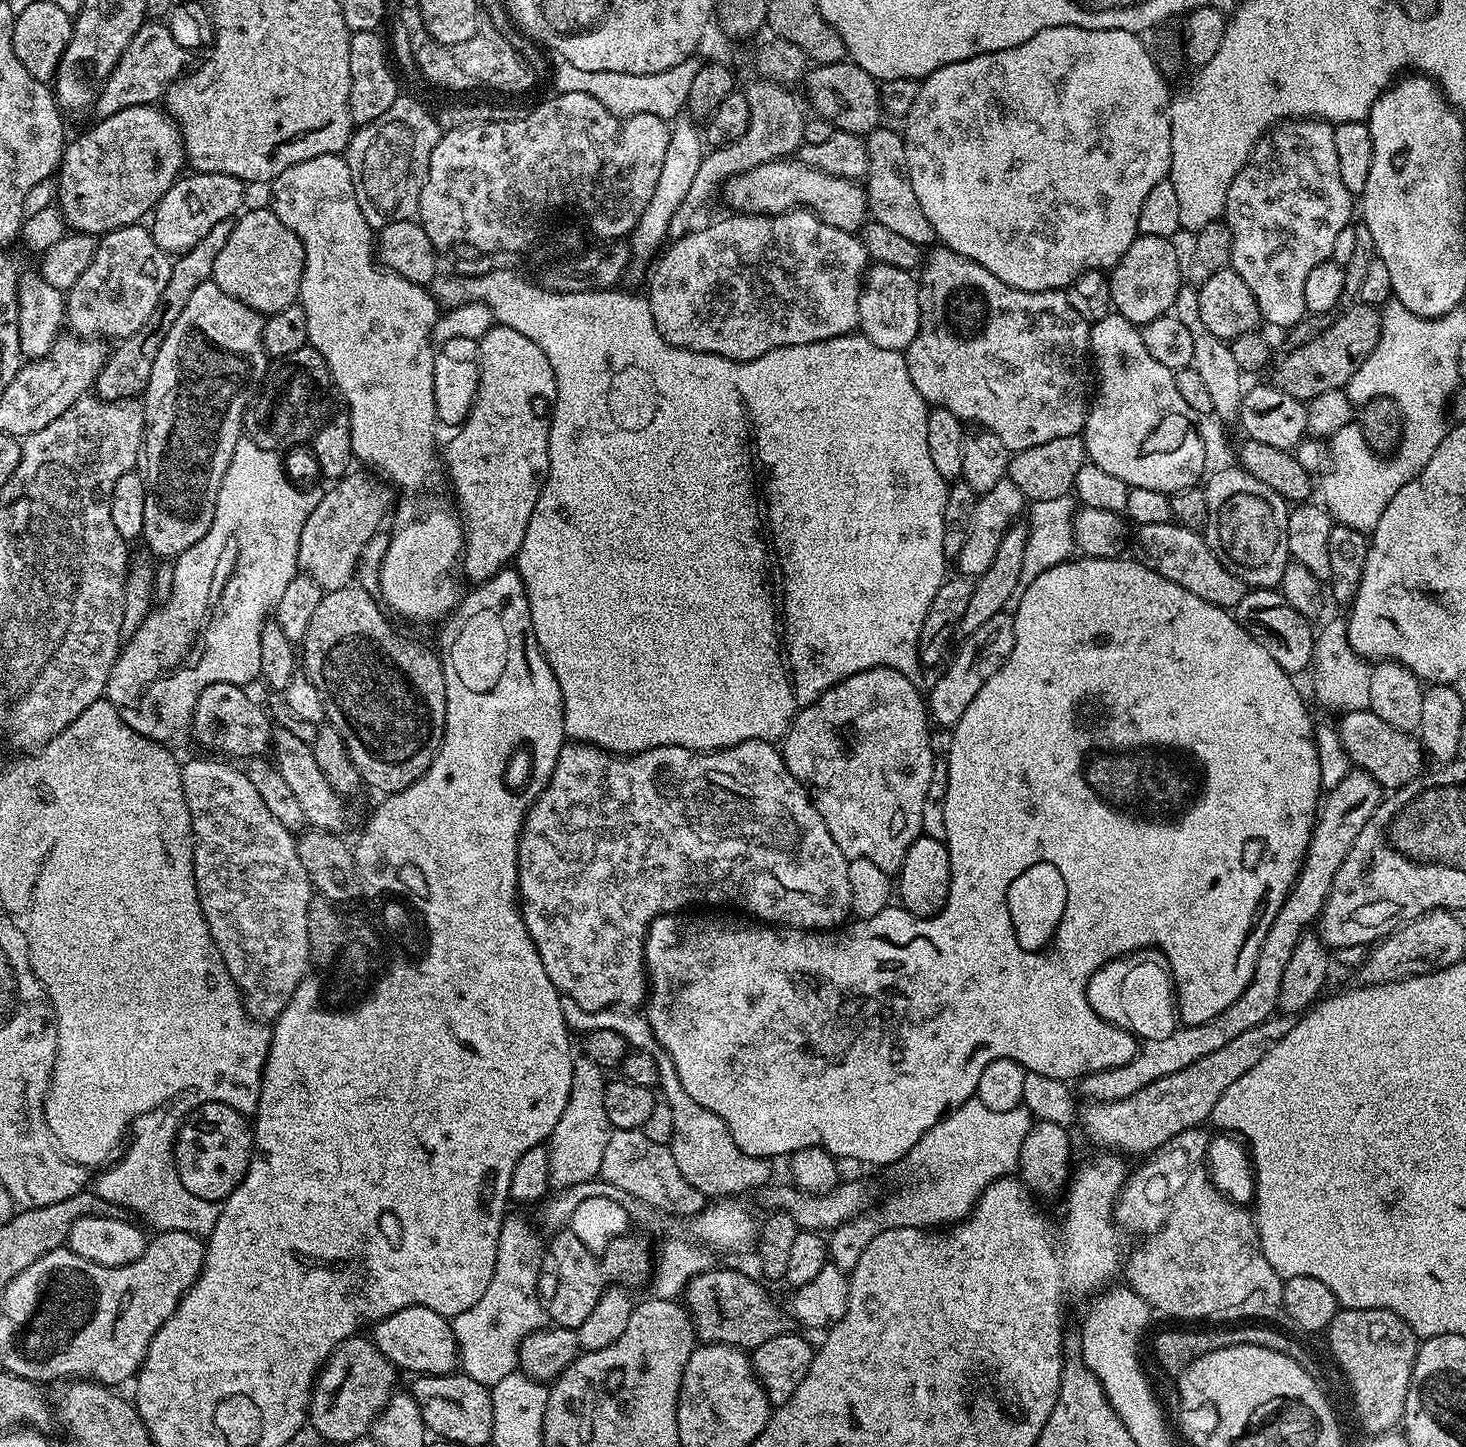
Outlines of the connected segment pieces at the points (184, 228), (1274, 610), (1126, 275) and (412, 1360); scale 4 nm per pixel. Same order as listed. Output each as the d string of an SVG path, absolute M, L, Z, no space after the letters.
M193 171L192 176L188 175L181 175L180 179L174 182L174 186L170 186L166 194L162 194L162 198L150 213L150 231L154 242L158 242L161 250L169 254L188 252L198 246L198 242L206 238L206 233L218 226L218 222L232 220L245 207L245 181L230 174L213 172Z
M1254 588L1248 590L1245 596L1235 606L1236 621L1246 629L1266 650L1270 656L1290 674L1297 674L1304 667L1307 669L1312 661L1312 651L1315 648L1313 621L1294 610L1283 594L1276 588Z
M1137 235L1136 240L1130 242L1130 250L1126 250L1111 269L1108 281L1113 309L1130 323L1143 326L1173 311L1182 283L1182 256L1176 253L1172 243L1166 236Z
M426 1306L398 1310L398 1314L390 1314L385 1320L379 1320L374 1332L376 1349L397 1369L404 1371L405 1368L411 1374L422 1376L450 1376L457 1371L460 1351L449 1317L434 1314L434 1310L426 1310Z

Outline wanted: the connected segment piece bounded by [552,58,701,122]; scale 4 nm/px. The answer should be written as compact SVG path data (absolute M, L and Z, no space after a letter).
M693 58L670 66L658 74L618 74L610 70L578 70L570 62L560 60L552 72L556 83L555 91L566 94L590 94L597 102L602 102L606 110L615 116L633 116L634 114L654 114L658 118L672 122L685 111L690 85L694 83L701 61Z

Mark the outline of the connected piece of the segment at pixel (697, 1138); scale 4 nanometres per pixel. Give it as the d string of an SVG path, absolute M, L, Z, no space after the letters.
M675 1067L659 1071L658 1088L670 1107L672 1140L670 1147L682 1176L708 1198L738 1196L748 1190L757 1191L771 1180L773 1161L769 1157L747 1156L738 1150L729 1128L713 1111L699 1106L682 1087Z

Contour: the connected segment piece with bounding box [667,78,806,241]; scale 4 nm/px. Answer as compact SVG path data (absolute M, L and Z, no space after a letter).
M759 78L749 88L743 89L746 102L750 102L750 126L746 128L746 134L734 142L730 142L725 148L712 148L703 157L698 174L687 191L686 198L678 206L677 212L670 219L667 239L677 240L690 231L688 219L711 198L717 195L725 180L731 176L742 174L746 170L754 170L756 166L768 164L772 160L782 160L791 157L804 143L804 121L806 113L800 109L800 104L791 96L789 89L783 84L775 84L767 78Z

